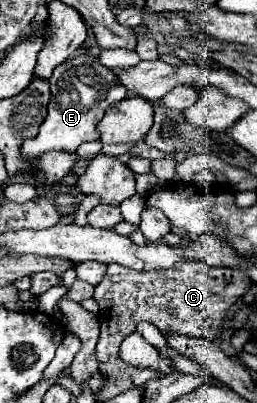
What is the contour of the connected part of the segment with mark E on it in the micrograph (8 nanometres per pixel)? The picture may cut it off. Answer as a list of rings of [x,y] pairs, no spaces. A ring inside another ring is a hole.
[[[81,53],[81,55],[73,57],[73,59],[67,59],[61,67],[57,67],[53,71],[49,83],[51,83],[51,101],[49,101],[47,117],[41,123],[37,137],[23,141],[21,155],[25,159],[37,159],[37,157],[41,157],[41,155],[45,155],[49,151],[73,153],[73,151],[77,151],[77,147],[81,143],[99,139],[97,123],[101,121],[107,105],[111,105],[115,101],[121,101],[127,95],[125,89],[121,89],[117,85],[117,81],[113,81],[113,73],[109,73],[109,69],[103,67],[97,57],[87,55],[87,53]],[[77,85],[93,85],[91,103],[81,97]],[[95,87],[99,87],[99,91]]]

